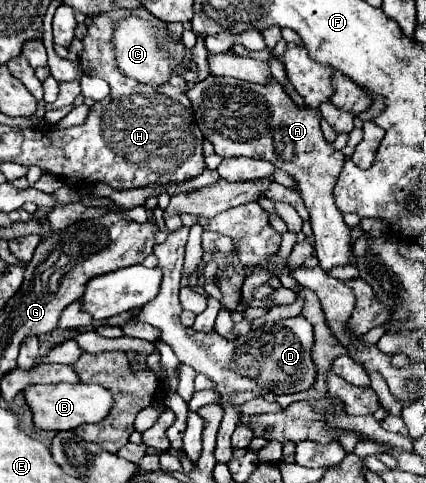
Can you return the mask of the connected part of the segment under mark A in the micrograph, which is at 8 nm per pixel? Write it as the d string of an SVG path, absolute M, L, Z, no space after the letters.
M207 76L203 82L197 82L189 88L187 96L191 98L193 104L193 114L195 120L205 134L215 146L215 152L223 158L233 158L233 156L249 156L249 158L261 158L271 162L275 168L291 174L295 182L299 184L301 196L305 200L305 206L309 210L309 222L313 228L315 236L315 256L319 258L319 266L327 272L333 266L339 264L349 264L349 228L343 222L343 214L335 206L333 200L333 186L337 182L337 176L343 168L345 156L323 138L323 132L319 128L321 124L321 112L311 110L311 108L299 108L289 94L283 90L283 86L271 78L267 84L251 84L251 82L241 82L235 78L221 78L221 76Z

